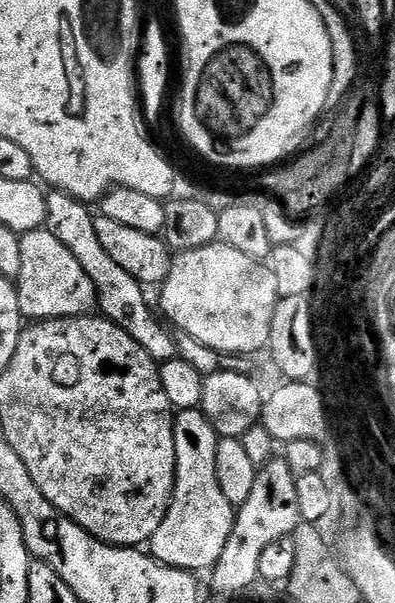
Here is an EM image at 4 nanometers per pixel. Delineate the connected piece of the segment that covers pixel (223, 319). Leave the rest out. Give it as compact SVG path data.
M228 245L199 246L172 256L161 292L162 316L180 334L205 343L205 347L218 353L252 355L270 346L271 320L281 300L270 264Z

